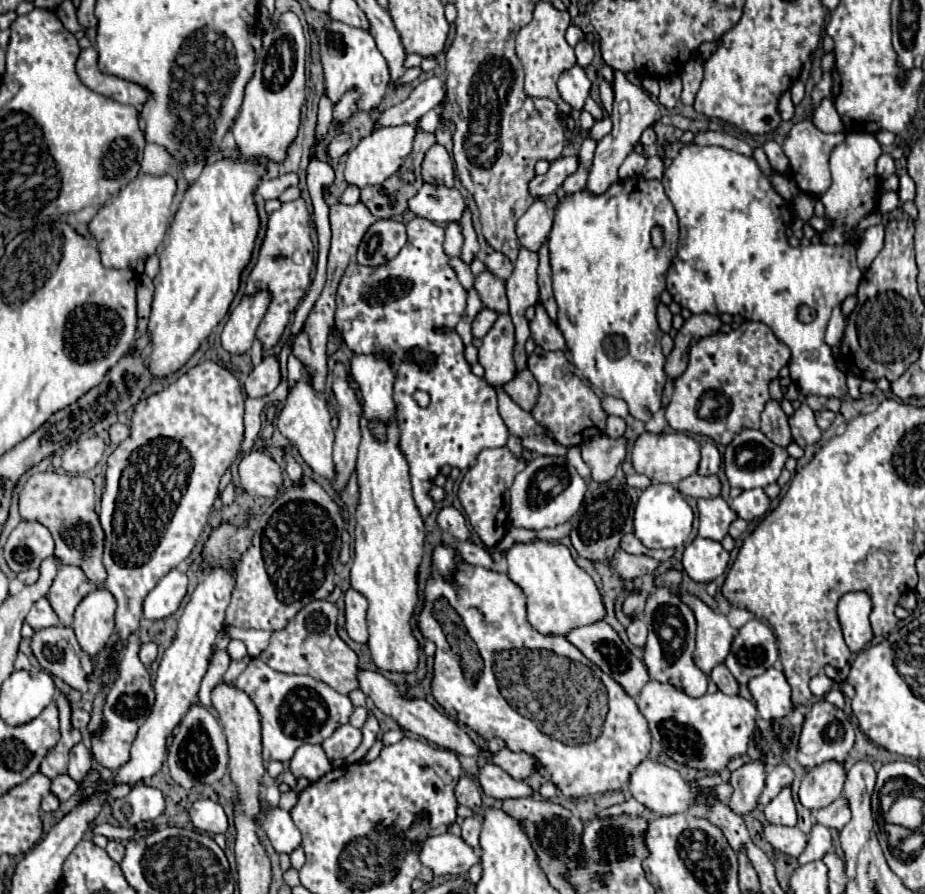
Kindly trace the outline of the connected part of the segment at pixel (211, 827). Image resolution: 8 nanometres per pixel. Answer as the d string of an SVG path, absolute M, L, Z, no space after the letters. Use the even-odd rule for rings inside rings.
M196 800L188 812L190 812L192 824L200 832L224 834L226 828L228 828L226 814L224 814L222 806L218 802L214 802L214 800Z

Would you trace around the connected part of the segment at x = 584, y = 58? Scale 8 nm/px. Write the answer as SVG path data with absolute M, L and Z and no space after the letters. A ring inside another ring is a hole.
M580 40L580 42L574 46L574 50L576 50L576 58L578 58L578 64L580 64L580 66L586 66L586 64L592 62L592 56L594 56L592 44L588 44L586 40Z

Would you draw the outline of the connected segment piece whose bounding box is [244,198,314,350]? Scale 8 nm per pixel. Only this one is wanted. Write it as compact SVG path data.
M302 198L282 204L282 208L272 212L268 218L268 230L260 246L258 262L248 274L246 294L244 294L244 296L254 296L262 290L270 292L270 304L268 304L266 316L262 318L258 332L256 332L256 338L262 342L264 350L272 350L280 342L290 322L290 314L296 310L300 300L310 290L310 284L312 284L310 274L314 268L314 242L312 242L310 230L312 230L310 210Z

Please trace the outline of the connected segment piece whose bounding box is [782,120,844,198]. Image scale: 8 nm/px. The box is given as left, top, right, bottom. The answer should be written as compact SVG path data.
M802 120L792 126L792 130L786 134L786 138L782 142L782 148L790 160L790 170L792 170L790 174L802 192L820 198L828 190L828 186L830 186L828 158L830 158L830 152L834 150L834 146L838 146L842 140L844 140L844 134L824 134L816 126L812 126L810 120Z

